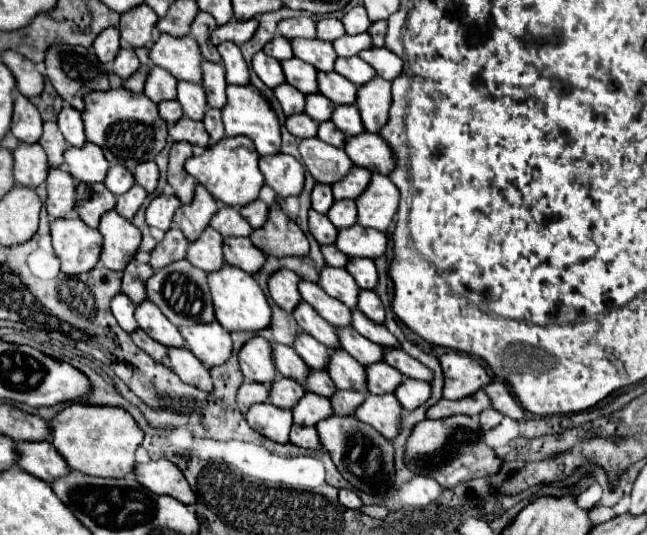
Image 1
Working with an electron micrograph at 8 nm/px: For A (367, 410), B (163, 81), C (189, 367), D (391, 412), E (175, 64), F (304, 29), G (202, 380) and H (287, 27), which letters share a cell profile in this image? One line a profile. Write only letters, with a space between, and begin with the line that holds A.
A D
B
C G
E
F H

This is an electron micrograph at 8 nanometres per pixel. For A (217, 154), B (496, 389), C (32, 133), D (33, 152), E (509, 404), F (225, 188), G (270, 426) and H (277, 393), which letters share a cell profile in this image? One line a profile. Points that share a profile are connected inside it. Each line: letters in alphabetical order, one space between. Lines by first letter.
A F
B E
C
D
G
H

